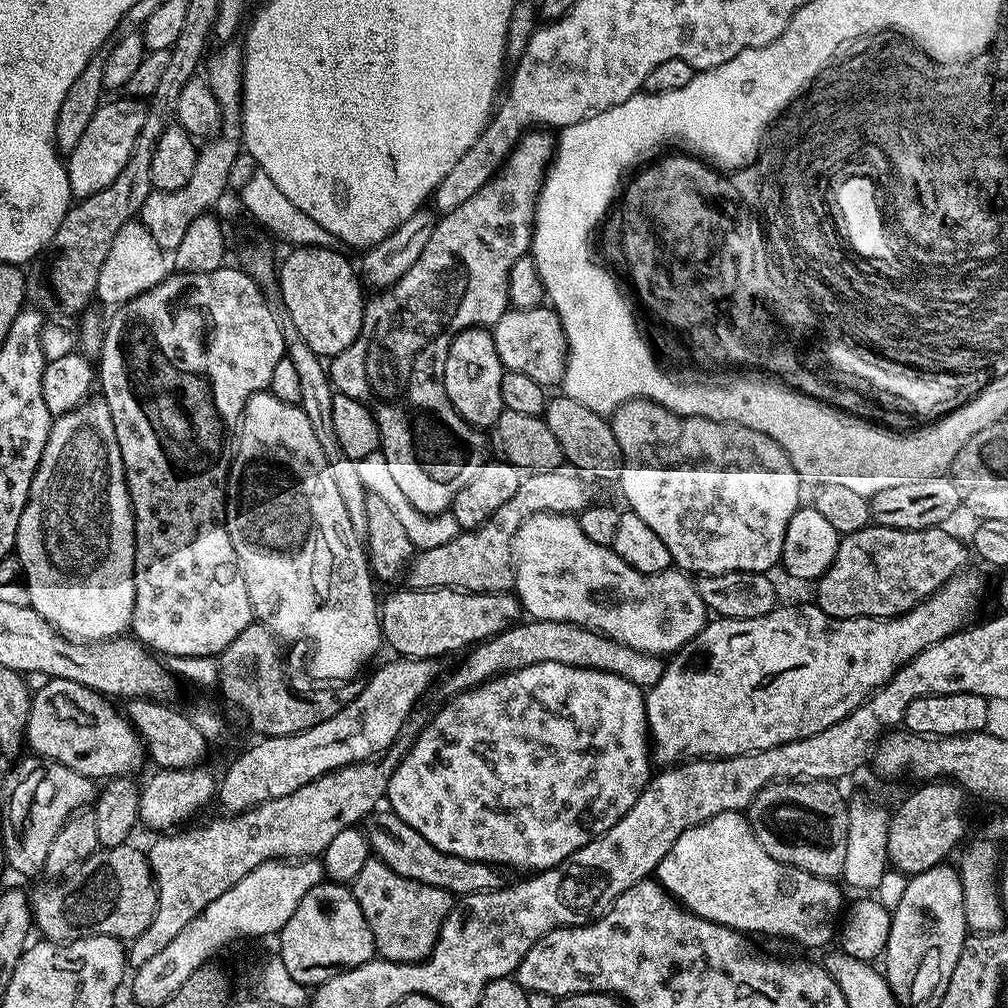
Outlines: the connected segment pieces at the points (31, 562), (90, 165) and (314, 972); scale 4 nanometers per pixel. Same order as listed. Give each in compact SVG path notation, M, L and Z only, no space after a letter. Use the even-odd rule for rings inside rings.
M96 394L84 401L74 410L55 417L50 430L50 438L46 438L46 450L42 450L42 458L38 462L38 470L30 482L30 494L26 506L22 510L22 518L18 522L15 555L20 558L22 580L27 585L31 608L46 622L50 622L59 630L61 636L77 642L99 642L101 640L115 640L125 635L132 623L134 610L134 550L136 549L136 535L134 534L134 520L132 518L132 503L128 497L128 483L124 481L124 463L122 450L118 450L118 434L114 434L114 422L110 418L110 406L106 406L103 395Z
M123 98L101 103L89 126L78 141L78 146L66 156L68 181L73 197L83 198L94 195L114 182L134 150L134 142L144 125L146 108L139 99Z
M321 882L309 890L306 898L298 902L298 910L290 914L290 922L286 922L286 926L278 934L279 940L278 955L285 963L286 973L290 974L296 984L305 986L322 985L346 970L362 966L377 955L374 934L370 934L370 926L362 914L362 906L358 906L349 885L335 882Z

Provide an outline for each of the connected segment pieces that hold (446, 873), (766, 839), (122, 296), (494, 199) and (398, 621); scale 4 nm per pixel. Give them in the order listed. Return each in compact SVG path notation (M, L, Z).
M380 810L367 817L363 821L362 831L368 839L369 849L374 853L375 859L390 866L394 874L402 874L402 878L410 878L426 886L438 886L451 892L456 898L479 892L491 892L501 887L502 872L499 867L458 858L454 854L438 850L438 846L430 846L430 842L426 842L426 838L422 838L422 834L414 830L414 826L406 826L406 822L402 822L402 818L398 818L398 814L391 810Z
M794 780L765 784L746 809L754 838L774 858L824 880L839 877L844 870L848 837L846 796L827 780Z
M138 220L125 222L106 254L100 269L96 290L97 299L111 306L119 306L138 294L152 289L170 272L166 252L156 244L146 227Z
M544 130L525 131L520 139L516 141L512 151L508 153L504 163L500 165L492 179L488 180L473 196L466 198L457 208L443 213L433 223L432 233L426 242L426 248L422 250L422 254L418 254L418 260L398 278L396 284L393 284L390 288L377 291L373 295L376 297L373 300L371 297L365 303L364 321L362 322L362 330L358 334L358 338L354 338L352 345L346 350L342 350L342 354L331 357L330 363L326 368L328 378L332 381L333 389L339 395L354 398L372 411L372 415L376 417L376 425L380 427L379 451L384 453L386 466L390 466L390 478L394 478L394 482L398 485L398 490L402 490L402 494L406 494L406 499L410 502L410 506L414 506L414 510L422 510L422 514L426 514L430 518L436 518L441 514L447 513L452 507L454 494L458 494L458 490L462 490L462 486L466 486L466 482L470 482L472 475L486 463L486 455L484 456L485 433L481 429L474 427L474 425L467 424L458 414L458 410L454 410L454 406L444 389L444 363L446 362L446 354L452 345L452 340L457 334L467 328L495 326L498 318L502 318L502 314L507 312L510 307L508 275L514 266L514 262L521 259L529 251L534 215L536 213L536 197L539 195L541 185L544 184L544 173L547 172L554 155L553 137L550 138L547 134L549 135Z
M409 588L392 592L378 604L380 634L395 655L410 660L436 660L505 632L521 619L520 601L511 591L459 592L456 588Z

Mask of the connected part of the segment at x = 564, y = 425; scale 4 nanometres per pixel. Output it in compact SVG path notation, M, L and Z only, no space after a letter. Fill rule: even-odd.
M557 394L544 405L542 418L554 438L558 438L561 457L568 460L575 471L585 477L596 480L619 481L620 472L624 468L624 452L618 446L618 438L614 438L611 423L605 417L599 416L594 410L582 406L582 402L574 402L574 398ZM596 479L596 480L595 480Z

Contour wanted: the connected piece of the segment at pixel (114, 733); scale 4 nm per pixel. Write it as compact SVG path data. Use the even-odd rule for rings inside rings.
M50 679L46 686L32 692L26 733L27 747L29 749L32 747L38 755L44 756L40 758L45 761L66 766L69 773L79 777L115 778L132 774L140 763L145 763L146 753L143 744L140 743L140 736L128 721L127 715L121 709L119 712L112 704L115 703L109 697L103 696L101 692L90 690L78 682Z

